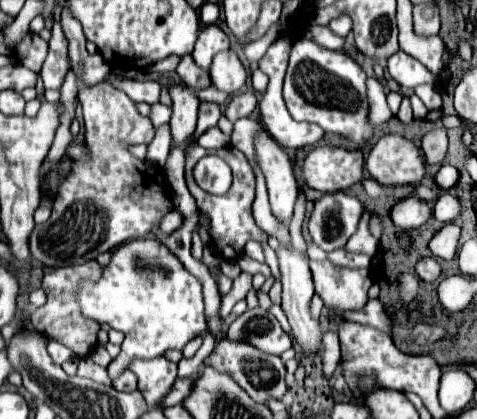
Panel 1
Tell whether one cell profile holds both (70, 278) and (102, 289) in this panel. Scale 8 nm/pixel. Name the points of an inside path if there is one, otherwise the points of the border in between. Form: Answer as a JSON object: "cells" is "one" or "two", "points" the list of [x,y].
{"cells":"two","points":[[100,325],[98,322],[87,318],[81,312],[76,295],[82,281],[96,282],[101,279],[103,267]]}

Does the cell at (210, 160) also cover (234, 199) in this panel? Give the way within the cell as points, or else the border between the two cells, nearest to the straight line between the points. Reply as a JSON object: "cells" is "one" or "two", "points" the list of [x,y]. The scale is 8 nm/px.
{"cells":"two","points":[[198,161],[193,168],[195,182],[205,192],[216,195],[226,194],[232,184],[232,170],[222,158],[213,153]]}

